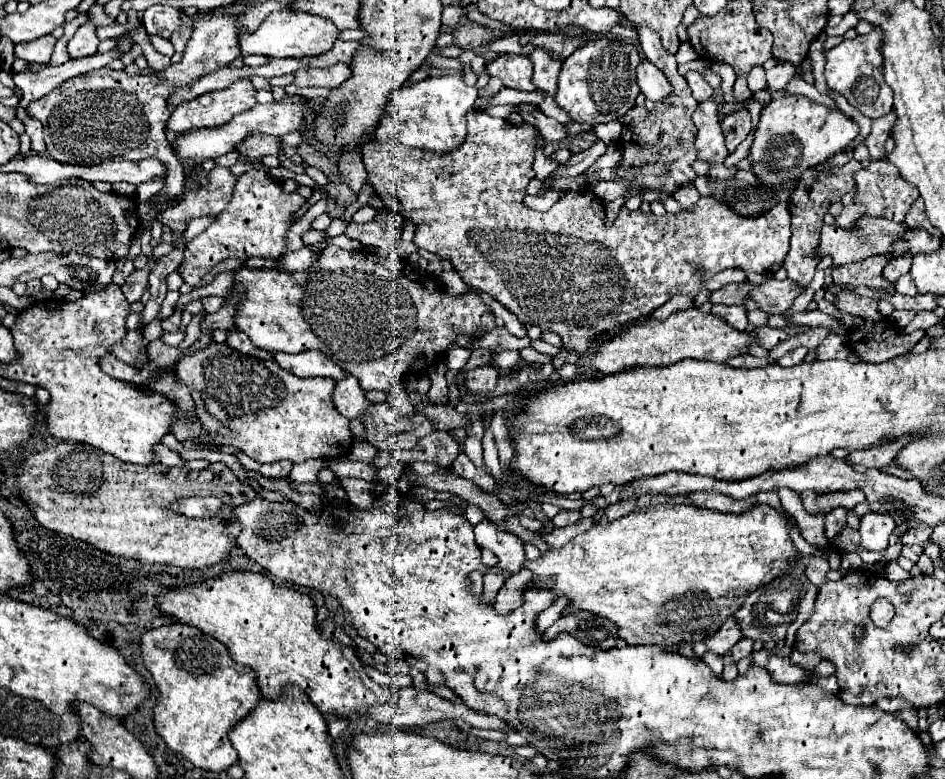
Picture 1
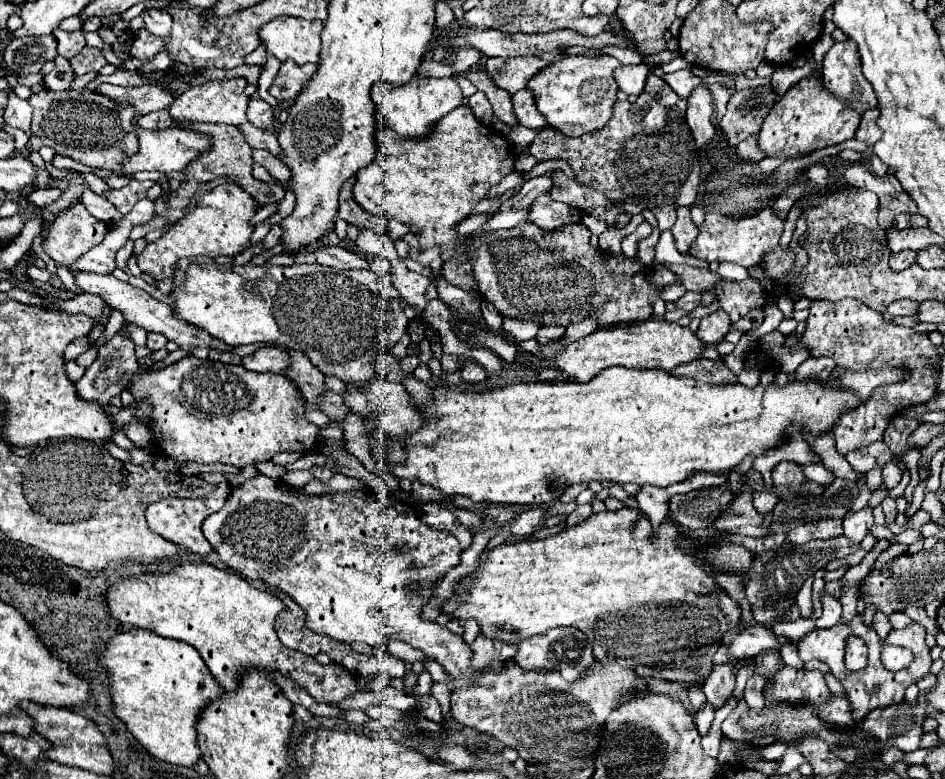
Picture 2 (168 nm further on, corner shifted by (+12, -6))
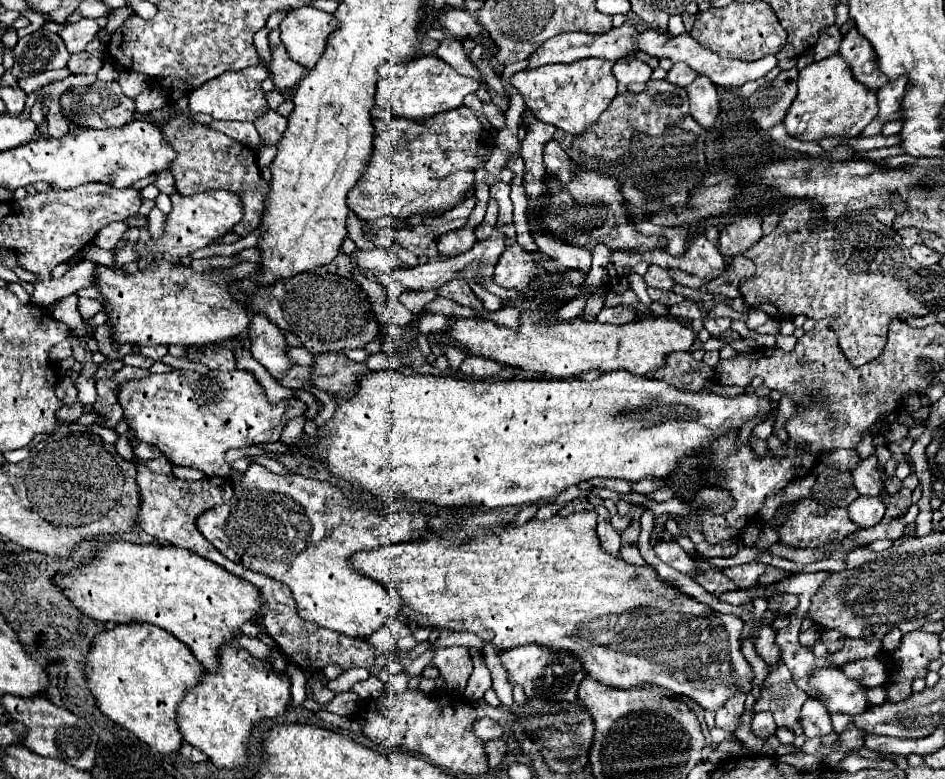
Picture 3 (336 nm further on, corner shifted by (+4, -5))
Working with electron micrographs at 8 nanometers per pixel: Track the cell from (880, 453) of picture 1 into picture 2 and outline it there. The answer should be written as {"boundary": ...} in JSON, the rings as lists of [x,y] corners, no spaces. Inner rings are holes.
{"boundary":[[[885,464],[883,466],[883,484],[885,484],[885,488],[887,490],[895,488],[899,484],[899,480],[901,480],[901,472],[897,470],[897,466],[895,464]]]}

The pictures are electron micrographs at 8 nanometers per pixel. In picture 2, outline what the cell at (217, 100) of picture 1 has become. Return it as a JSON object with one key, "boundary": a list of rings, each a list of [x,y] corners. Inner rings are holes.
{"boundary":[[[245,78],[233,80],[211,80],[203,86],[195,86],[183,92],[177,102],[169,106],[169,114],[173,122],[209,122],[209,124],[243,124],[247,122],[247,98],[243,96],[243,88],[247,86]]]}

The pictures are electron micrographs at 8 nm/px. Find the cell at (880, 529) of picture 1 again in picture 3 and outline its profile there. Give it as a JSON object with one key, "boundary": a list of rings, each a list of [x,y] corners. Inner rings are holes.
{"boundary":[[[857,497],[847,509],[849,509],[849,517],[857,525],[865,525],[865,527],[877,525],[885,513],[885,505],[881,503],[879,497]]]}

